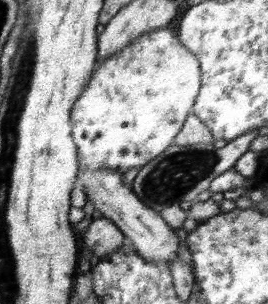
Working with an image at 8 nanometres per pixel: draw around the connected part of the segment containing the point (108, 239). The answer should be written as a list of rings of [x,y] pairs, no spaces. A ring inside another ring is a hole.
[[[96,216],[83,235],[85,246],[100,259],[113,254],[123,245],[123,232],[105,217]]]

